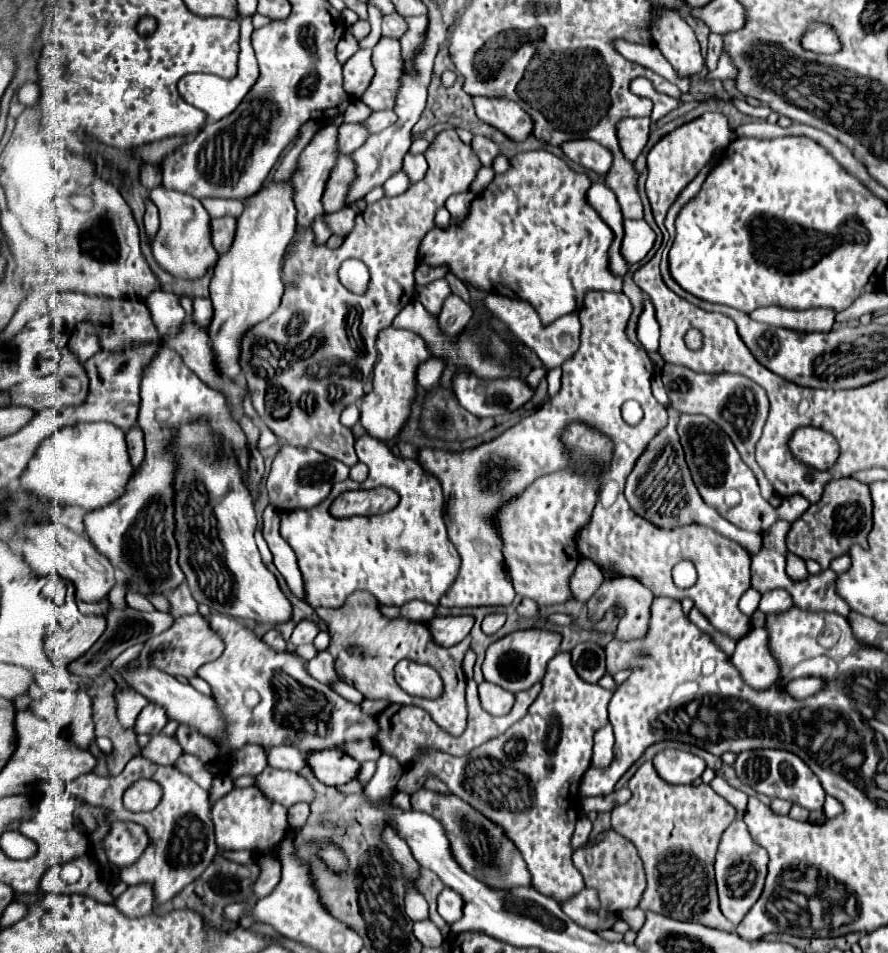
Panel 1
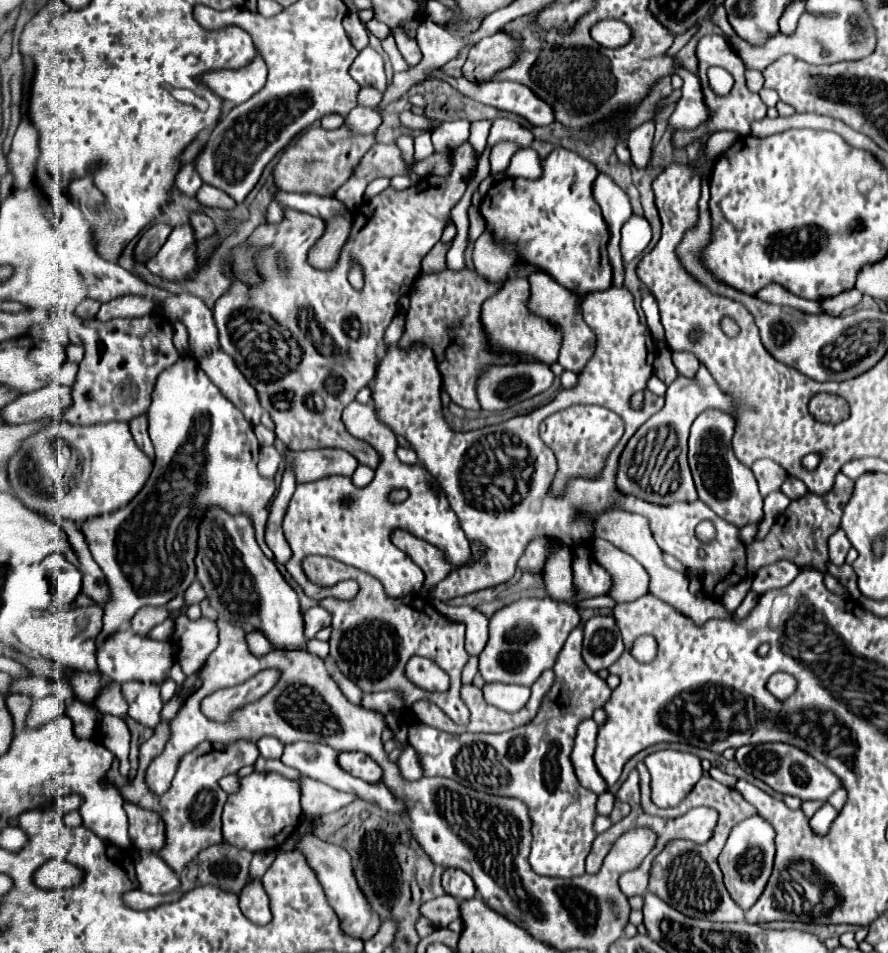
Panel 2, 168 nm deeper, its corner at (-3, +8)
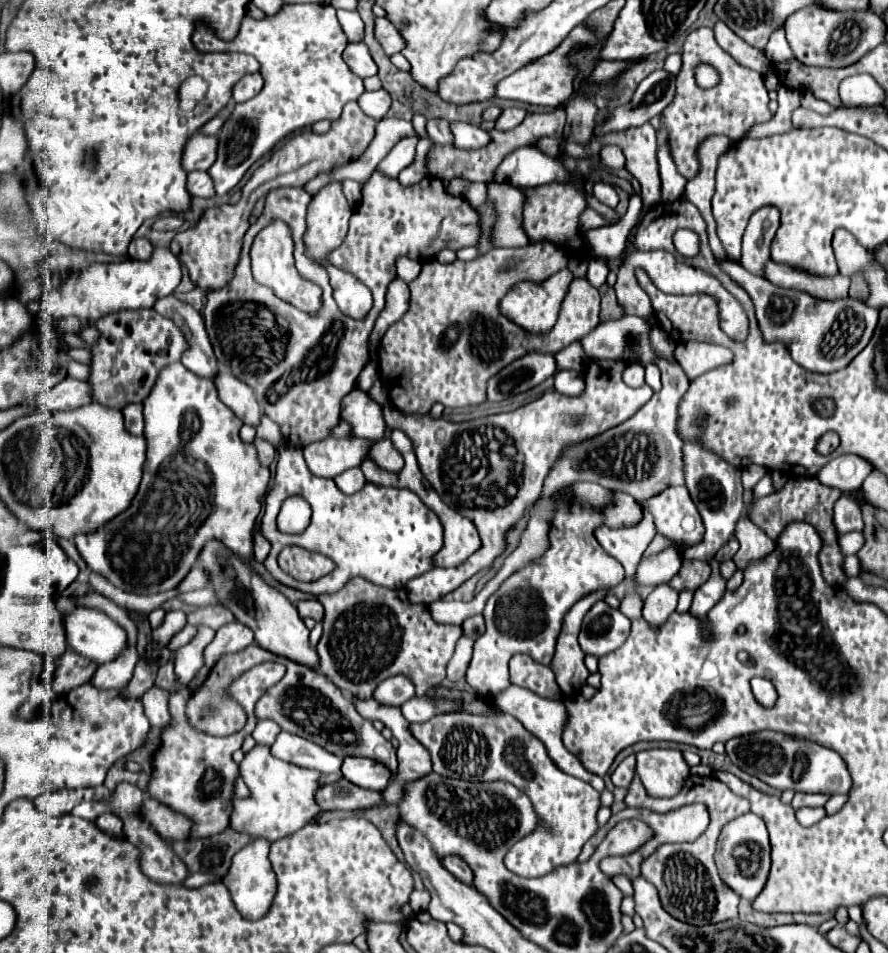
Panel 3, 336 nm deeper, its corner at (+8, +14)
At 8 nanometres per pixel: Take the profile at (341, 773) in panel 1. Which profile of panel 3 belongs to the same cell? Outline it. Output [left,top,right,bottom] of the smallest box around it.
[341,758,393,790]

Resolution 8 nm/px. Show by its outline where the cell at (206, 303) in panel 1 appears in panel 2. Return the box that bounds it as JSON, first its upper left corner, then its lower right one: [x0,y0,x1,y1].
[164,294,218,358]

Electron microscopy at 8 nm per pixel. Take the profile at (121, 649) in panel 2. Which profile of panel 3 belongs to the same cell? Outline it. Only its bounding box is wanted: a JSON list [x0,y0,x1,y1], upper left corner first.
[63,606,127,664]

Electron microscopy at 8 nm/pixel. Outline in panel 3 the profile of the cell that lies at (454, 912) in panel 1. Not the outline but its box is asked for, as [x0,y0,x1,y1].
[443,856,473,884]

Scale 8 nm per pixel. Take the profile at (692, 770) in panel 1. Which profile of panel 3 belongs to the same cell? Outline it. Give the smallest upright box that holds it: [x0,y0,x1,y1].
[637,748,689,798]

